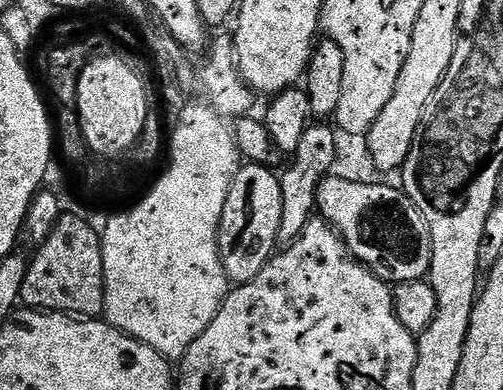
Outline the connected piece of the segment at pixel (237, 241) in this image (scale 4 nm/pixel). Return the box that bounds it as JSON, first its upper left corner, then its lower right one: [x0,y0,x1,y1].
[217,162,283,285]

